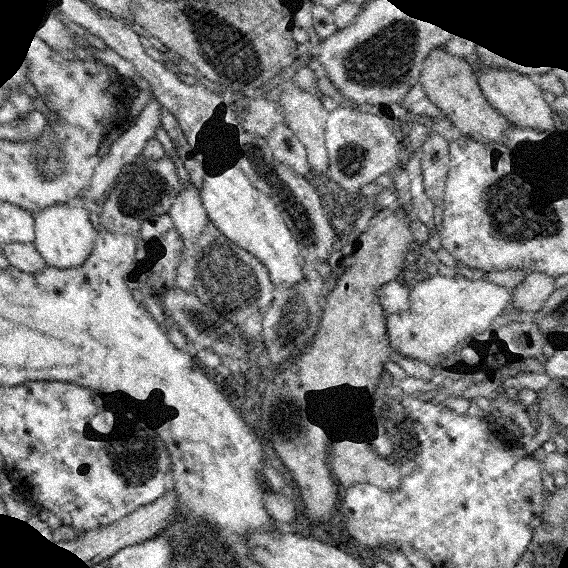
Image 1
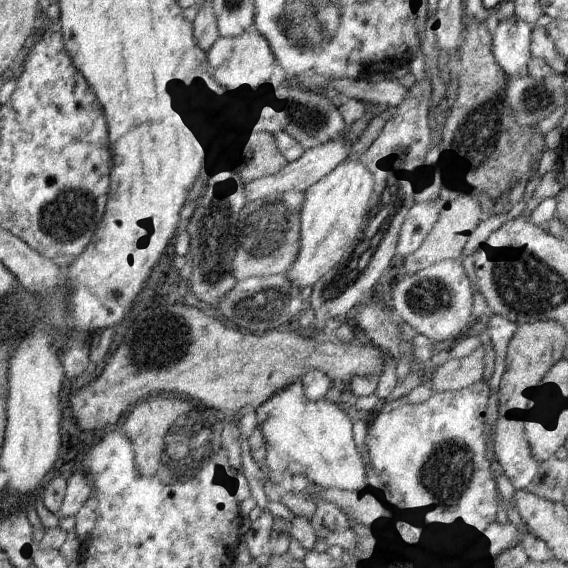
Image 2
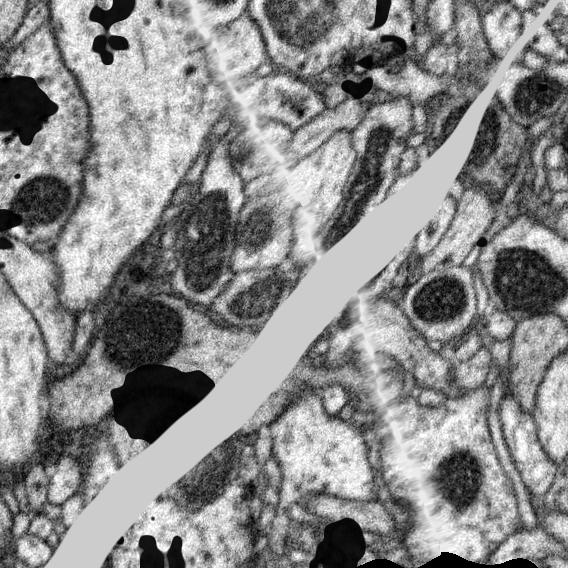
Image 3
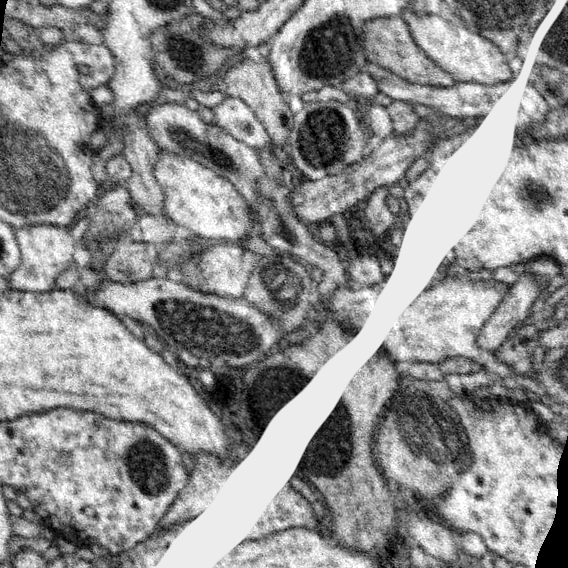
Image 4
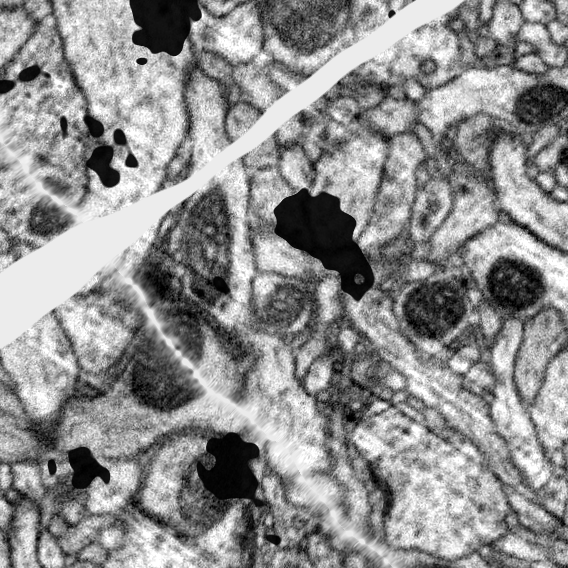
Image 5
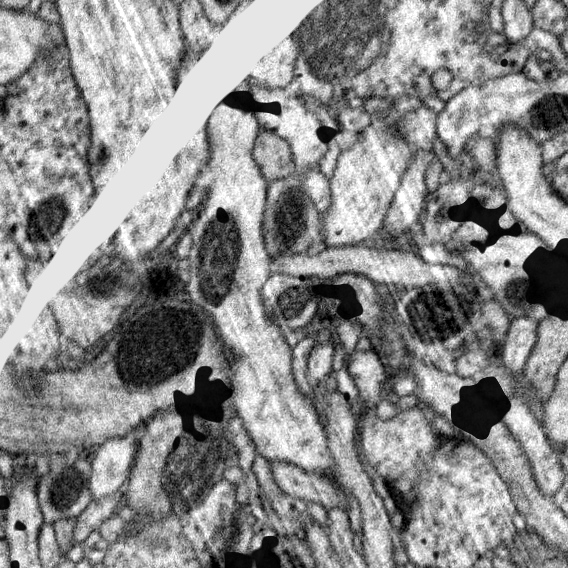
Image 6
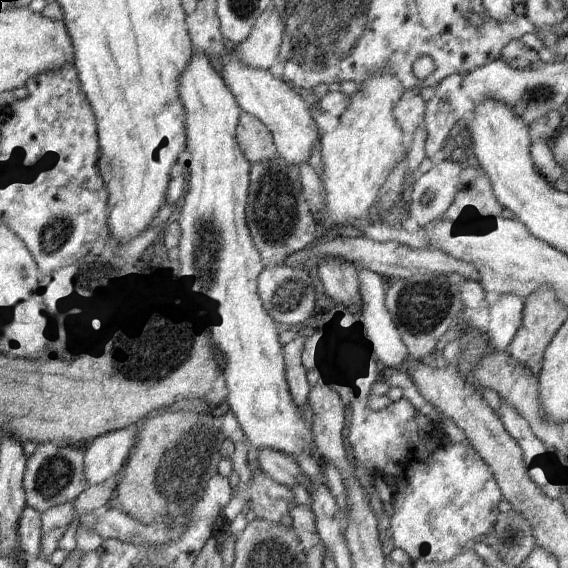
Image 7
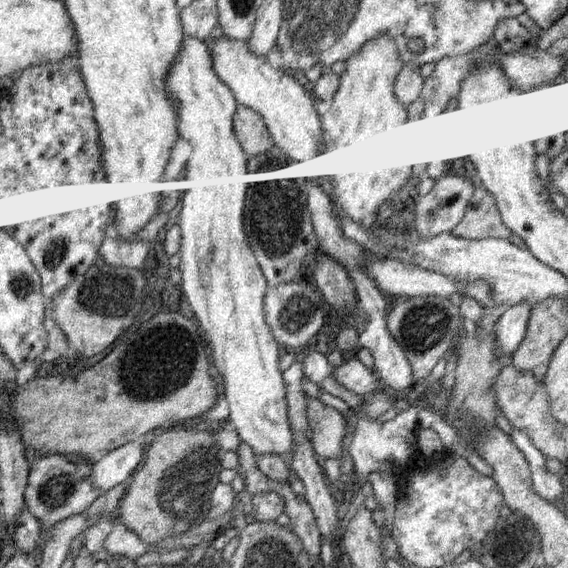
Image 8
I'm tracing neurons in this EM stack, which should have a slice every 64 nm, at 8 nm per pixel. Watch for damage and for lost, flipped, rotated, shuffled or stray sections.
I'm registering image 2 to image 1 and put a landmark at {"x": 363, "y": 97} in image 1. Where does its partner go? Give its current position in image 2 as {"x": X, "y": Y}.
{"x": 487, "y": 282}

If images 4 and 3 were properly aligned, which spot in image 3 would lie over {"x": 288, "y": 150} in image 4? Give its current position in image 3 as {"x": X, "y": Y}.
{"x": 422, "y": 272}

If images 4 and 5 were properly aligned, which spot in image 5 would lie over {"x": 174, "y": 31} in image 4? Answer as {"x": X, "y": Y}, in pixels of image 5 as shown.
{"x": 496, "y": 126}

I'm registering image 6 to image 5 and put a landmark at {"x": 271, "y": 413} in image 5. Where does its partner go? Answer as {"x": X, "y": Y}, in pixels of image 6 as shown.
{"x": 271, "y": 406}

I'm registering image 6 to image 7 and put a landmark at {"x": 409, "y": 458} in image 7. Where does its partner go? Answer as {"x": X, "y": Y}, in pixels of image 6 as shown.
{"x": 422, "y": 469}

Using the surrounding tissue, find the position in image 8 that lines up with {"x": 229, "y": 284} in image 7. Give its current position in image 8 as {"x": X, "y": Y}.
{"x": 232, "y": 300}

